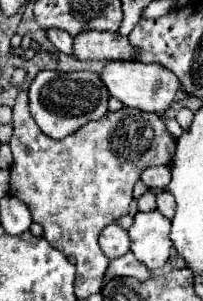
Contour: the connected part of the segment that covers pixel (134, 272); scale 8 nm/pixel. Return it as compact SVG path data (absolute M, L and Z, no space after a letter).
M128 252L122 258L110 260L108 270L106 270L104 284L108 284L108 280L112 280L112 278L124 278L124 276L132 276L132 278L138 278L138 280L146 280L146 278L150 278L150 270L146 266L142 266L142 262L138 262L134 258L134 254Z

